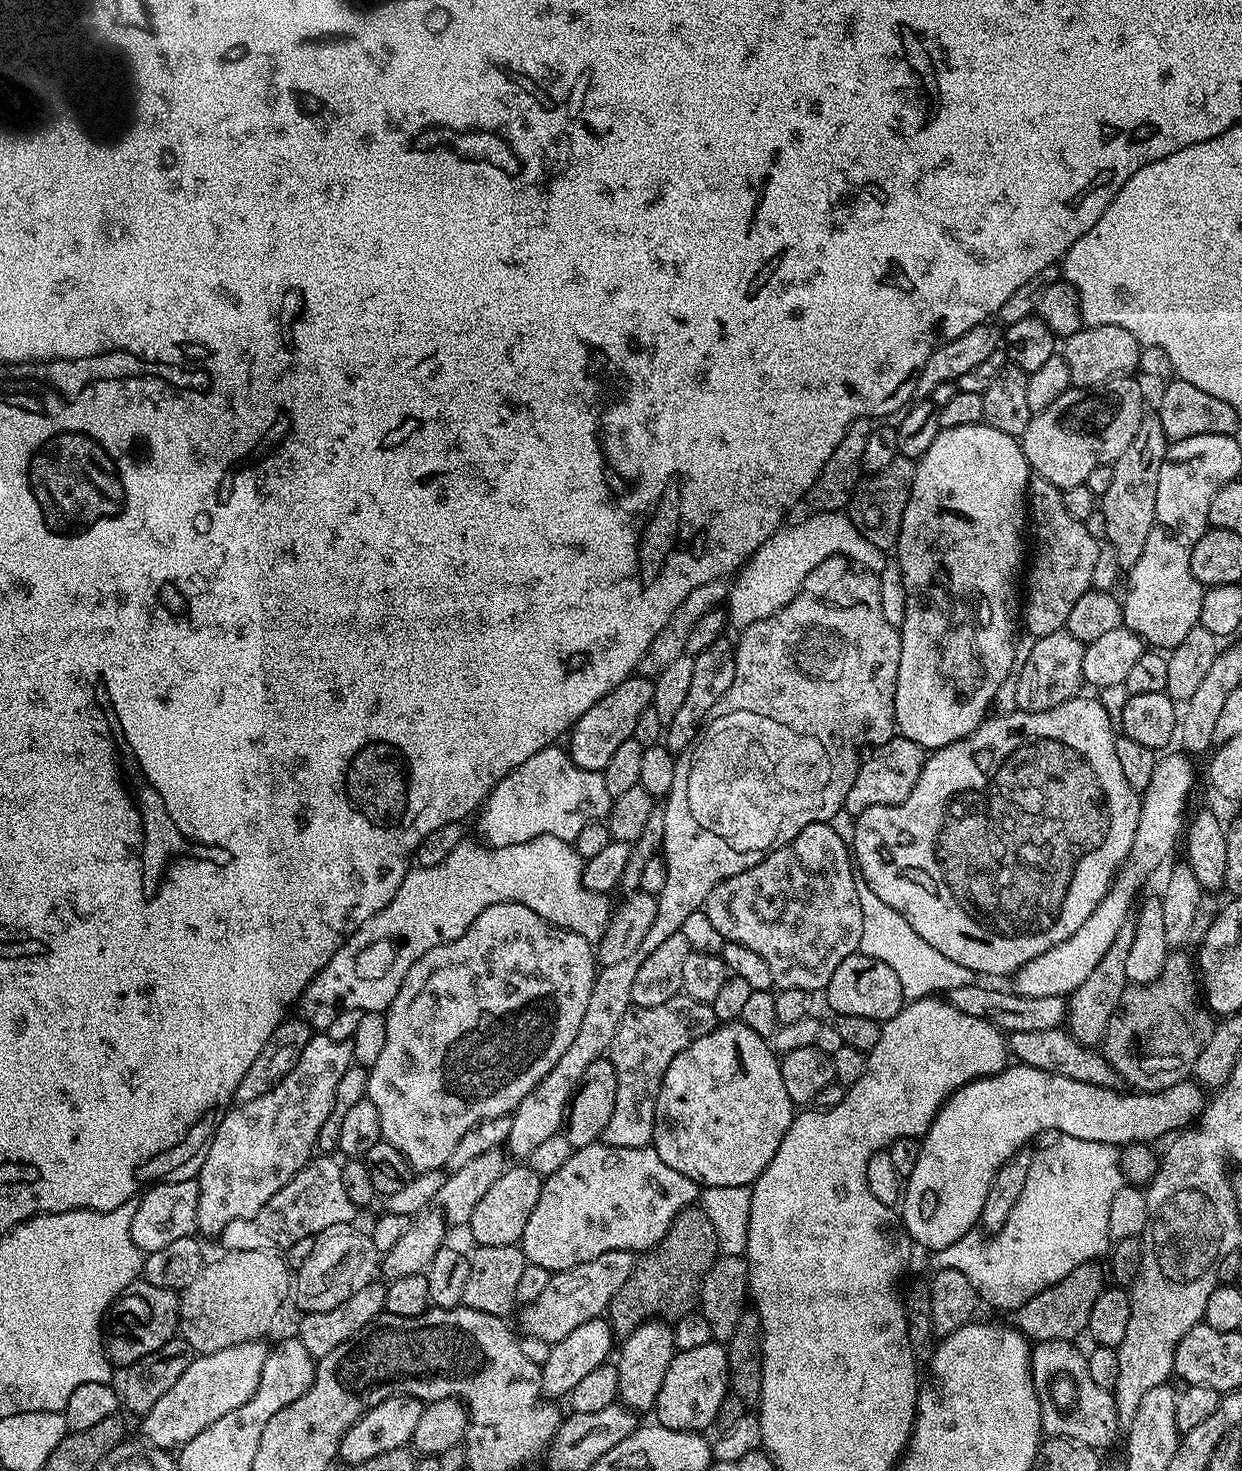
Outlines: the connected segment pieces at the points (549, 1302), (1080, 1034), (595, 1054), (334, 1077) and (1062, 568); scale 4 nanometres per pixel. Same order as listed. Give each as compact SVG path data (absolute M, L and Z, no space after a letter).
M607 1252L565 1272L553 1272L550 1282L546 1282L546 1290L538 1294L534 1303L525 1304L519 1309L520 1324L525 1328L523 1331L527 1335L555 1342L566 1338L566 1334L582 1326L582 1322L603 1317L614 1294L622 1290L622 1282L630 1278L633 1263L633 1253Z
M1132 918L1122 922L1122 927L1118 929L1118 938L1114 938L1110 950L1106 950L1102 962L1098 962L1098 966L1094 966L1090 973L1090 978L1086 978L1086 982L1082 982L1082 986L1078 986L1067 997L1066 1031L1082 1045L1099 1045L1104 1039L1114 1010L1120 1007L1122 994L1129 985L1126 978L1126 953L1130 951L1130 945L1134 942L1135 925L1136 921Z
M666 876L666 886L662 886L656 902L656 917L654 924L650 926L650 934L642 938L642 946L626 962L618 962L614 966L600 968L596 973L596 981L590 990L590 1002L586 1002L586 1015L578 1026L578 1034L574 1034L574 1042L562 1058L558 1058L558 1072L584 1073L590 1066L590 1062L601 1059L611 1049L612 1039L618 1030L618 1022L622 1022L622 1014L626 1014L628 1008L633 1007L631 988L634 986L634 977L638 974L638 966L647 956L654 951L661 942L666 942L670 934L680 930L682 922L690 918L690 914L699 911L703 907L700 896L676 896L674 877Z
M326 1034L313 1035L312 1041L306 1050L302 1050L298 1062L290 1074L282 1078L282 1082L262 1094L262 1098L236 1104L221 1115L220 1123L208 1141L208 1151L198 1173L200 1189L196 1226L201 1237L219 1237L220 1231L230 1222L258 1214L258 1210L262 1210L262 1206L266 1206L266 1202L270 1202L270 1198L274 1198L274 1194L278 1194L278 1190L282 1190L282 1186L286 1186L286 1182L290 1182L290 1178L313 1159L317 1151L318 1130L322 1130L322 1122L330 1118L330 1110L334 1106L334 1090L338 1090L338 1081L353 1063L349 1041L335 1040Z
M1033 475L1028 481L1028 495L1026 497L1026 508L1030 513L1030 524L1036 527L1036 553L1031 553L1030 567L1026 572L1026 580L1028 576L1028 597L1023 597L1022 608L1024 604L1024 624L1026 627L1027 635L1034 637L1045 636L1046 634L1054 634L1061 631L1067 625L1070 618L1070 609L1074 607L1074 602L1078 602L1078 598L1082 598L1082 594L1086 594L1092 588L1092 579L1094 578L1094 562L1098 562L1098 554L1101 550L1101 545L1094 538L1090 538L1090 530L1086 530L1086 526L1082 520L1074 518L1074 514L1070 514L1070 510L1066 510L1066 502L1064 501L1064 493L1058 486L1054 486L1050 482L1046 482L1046 478L1038 475Z

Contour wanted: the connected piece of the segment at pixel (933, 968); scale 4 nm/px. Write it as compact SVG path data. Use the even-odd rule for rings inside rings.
M862 875L856 877L856 889L858 890L858 902L862 902L862 938L860 939L859 951L870 958L878 958L878 962L886 962L894 974L898 974L898 982L902 982L902 994L905 1001L927 1000L937 994L946 994L950 990L958 990L958 986L966 986L973 983L974 974L966 966L958 966L954 958L946 958L946 954L934 950L930 942L925 942L866 882Z

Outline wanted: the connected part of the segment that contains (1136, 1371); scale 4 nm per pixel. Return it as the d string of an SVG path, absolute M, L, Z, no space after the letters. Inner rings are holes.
M1144 1246L1142 1270L1138 1274L1138 1278L1130 1285L1132 1297L1130 1326L1126 1329L1126 1338L1122 1338L1120 1347L1116 1349L1118 1354L1118 1386L1114 1390L1114 1399L1116 1401L1116 1417L1120 1419L1121 1425L1124 1426L1130 1424L1136 1409L1141 1404L1141 1399L1145 1397L1148 1390L1169 1383L1168 1375L1171 1377L1174 1372L1174 1354L1178 1342L1195 1324L1203 1321L1206 1301L1209 1300L1210 1294L1218 1286L1217 1268L1206 1270L1210 1274L1206 1274L1204 1280L1198 1280L1198 1282L1174 1282L1174 1280L1166 1280L1170 1276L1160 1272L1156 1262L1158 1262L1156 1260L1156 1248Z

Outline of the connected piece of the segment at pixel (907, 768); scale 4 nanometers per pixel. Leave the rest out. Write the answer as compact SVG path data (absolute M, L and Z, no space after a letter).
M895 735L884 744L877 744L872 752L863 757L860 769L856 771L854 786L850 786L850 794L846 794L843 811L851 816L861 816L866 810L874 806L890 806L900 804L910 798L910 790L918 782L924 769L926 759L925 749L918 746L918 742L910 742L905 736Z

